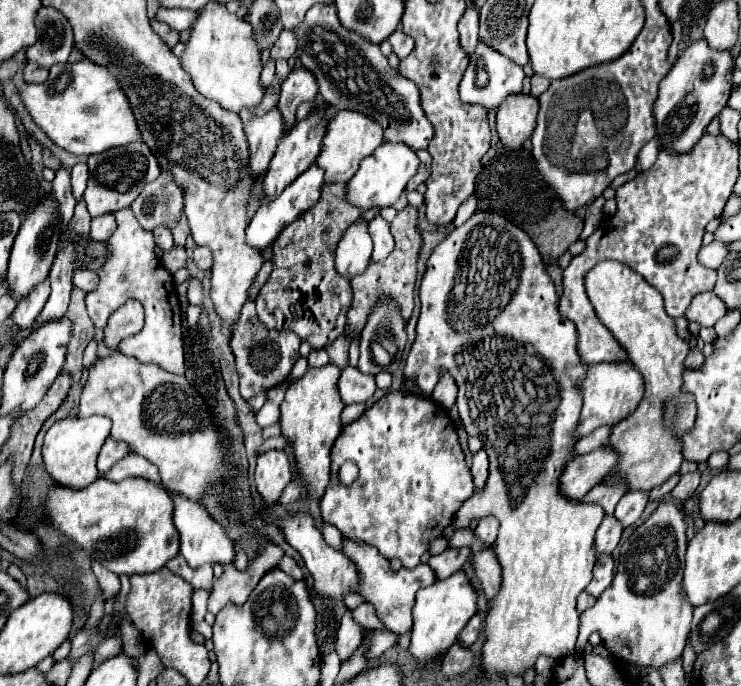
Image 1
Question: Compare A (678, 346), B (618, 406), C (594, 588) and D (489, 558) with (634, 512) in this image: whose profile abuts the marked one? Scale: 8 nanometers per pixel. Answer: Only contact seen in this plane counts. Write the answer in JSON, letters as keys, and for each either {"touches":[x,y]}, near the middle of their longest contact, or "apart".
{"A":{"touches":[638,490]},"B":"apart","C":"apart","D":"apart"}

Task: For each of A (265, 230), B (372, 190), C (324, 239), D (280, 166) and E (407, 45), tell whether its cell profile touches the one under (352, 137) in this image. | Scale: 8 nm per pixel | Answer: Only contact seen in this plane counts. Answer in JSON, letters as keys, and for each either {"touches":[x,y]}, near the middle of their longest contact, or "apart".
{"A":{"touches":[322,169]},"B":{"touches":[363,159]},"C":{"touches":[334,183]},"D":{"touches":[322,140]},"E":"apart"}

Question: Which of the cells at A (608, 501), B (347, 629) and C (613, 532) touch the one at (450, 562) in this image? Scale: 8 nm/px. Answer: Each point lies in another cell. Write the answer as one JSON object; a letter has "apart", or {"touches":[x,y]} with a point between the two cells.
{"A":"apart","B":"apart","C":"apart"}

